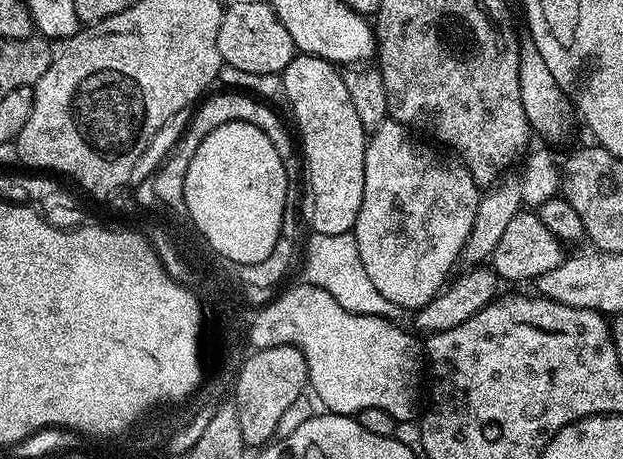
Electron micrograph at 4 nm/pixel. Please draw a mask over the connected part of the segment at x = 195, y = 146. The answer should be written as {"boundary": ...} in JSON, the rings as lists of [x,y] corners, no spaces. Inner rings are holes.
{"boundary":[[[220,90],[214,91],[212,94],[206,95],[204,99],[196,105],[195,111],[192,113],[193,121],[189,124],[189,129],[185,132],[185,137],[177,144],[177,149],[170,154],[165,160],[165,165],[162,168],[156,169],[157,179],[156,185],[153,188],[152,195],[158,201],[164,201],[172,207],[173,210],[182,210],[184,207],[185,198],[185,160],[190,160],[189,156],[195,158],[195,150],[199,150],[199,142],[203,142],[203,138],[207,138],[207,134],[211,134],[211,130],[215,130],[219,126],[223,126],[227,122],[247,122],[251,126],[259,126],[259,130],[263,130],[263,134],[267,134],[267,138],[271,138],[271,146],[275,146],[275,150],[279,150],[279,158],[288,161],[291,154],[295,152],[295,140],[289,137],[289,128],[286,121],[277,124],[281,116],[273,120],[274,116],[269,116],[269,111],[265,112],[270,106],[266,104],[264,108],[257,108],[257,103],[253,104],[256,96],[250,95],[249,99],[241,100],[245,94],[240,90]]]}

